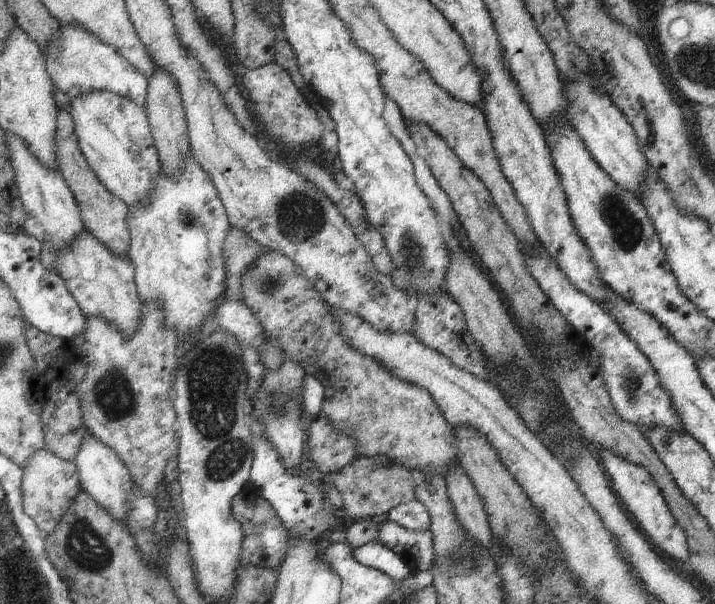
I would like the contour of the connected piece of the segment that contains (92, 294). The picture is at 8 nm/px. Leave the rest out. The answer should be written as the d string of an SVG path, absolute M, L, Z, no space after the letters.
M88 230L58 253L56 274L79 304L87 318L96 317L114 325L118 332L130 337L141 323L142 302L137 293L133 263L126 257L112 254Z

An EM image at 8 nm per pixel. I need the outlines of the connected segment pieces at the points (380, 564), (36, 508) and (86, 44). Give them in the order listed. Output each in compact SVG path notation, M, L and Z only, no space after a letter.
M378 542L354 547L352 552L356 562L387 574L397 583L402 583L405 578L408 578L413 573L393 550Z
M38 449L29 460L29 465L23 469L22 479L23 509L24 512L32 517L38 528L49 535L53 533L67 510L74 504L78 493L82 492L81 480L79 479L77 466L74 461L67 461L57 457L46 449Z
M58 21L61 28L57 38L44 50L46 70L52 86L60 89L71 99L88 95L94 91L108 91L130 99L134 104L144 107L147 97L147 78L136 70L115 48L100 42L82 27Z

